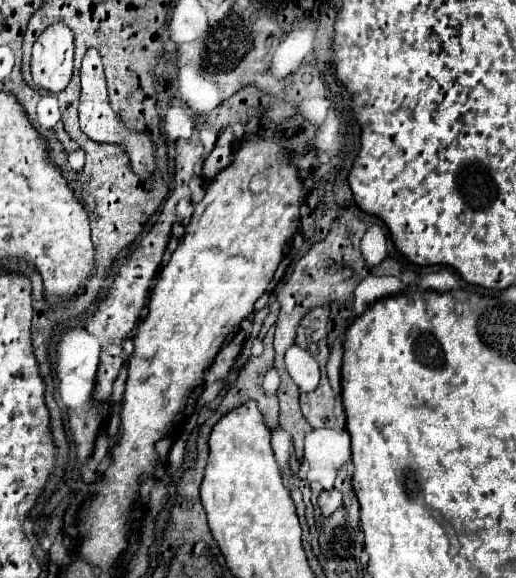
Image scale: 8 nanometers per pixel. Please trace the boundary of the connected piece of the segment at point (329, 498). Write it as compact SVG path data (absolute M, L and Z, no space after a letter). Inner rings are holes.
M330 489L330 491L322 491L318 495L318 505L324 517L332 515L338 507L342 507L342 493L338 489Z

